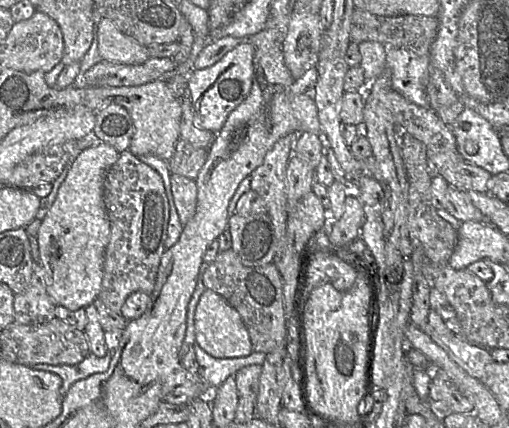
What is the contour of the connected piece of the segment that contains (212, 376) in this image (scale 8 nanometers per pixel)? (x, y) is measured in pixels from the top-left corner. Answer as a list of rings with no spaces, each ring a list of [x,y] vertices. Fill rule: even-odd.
[[[194,343],[193,349],[198,362],[199,376],[211,387],[218,387],[229,376],[237,373],[243,367],[260,365],[264,363],[267,354],[252,352],[246,357],[215,358],[208,355],[198,344]]]

